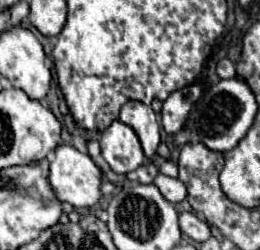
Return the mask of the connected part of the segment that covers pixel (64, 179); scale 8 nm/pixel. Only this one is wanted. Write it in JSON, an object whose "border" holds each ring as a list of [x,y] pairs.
{"border":[[[57,146],[49,166],[49,186],[59,202],[69,202],[75,208],[89,208],[101,198],[101,170],[73,146]]]}

